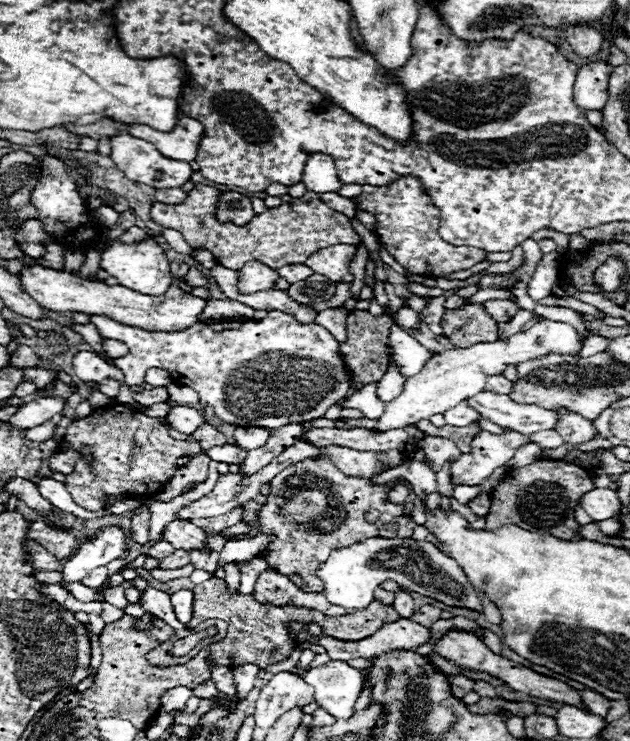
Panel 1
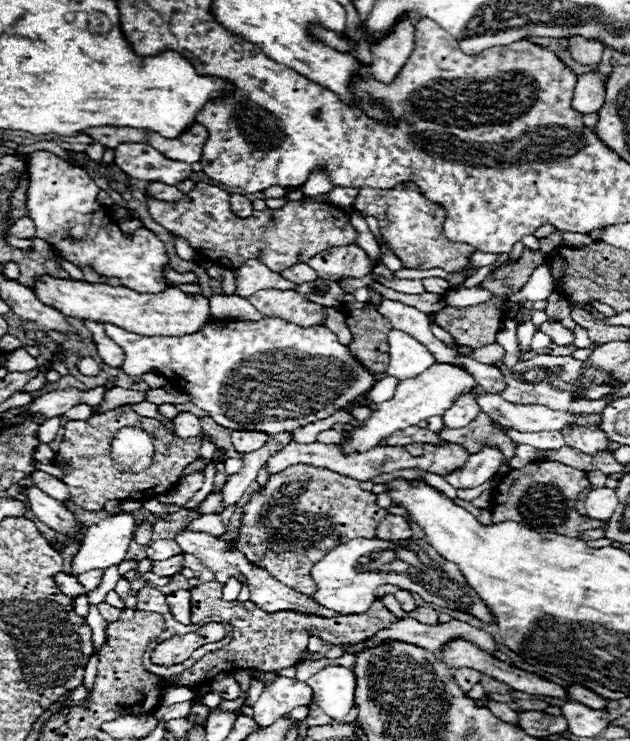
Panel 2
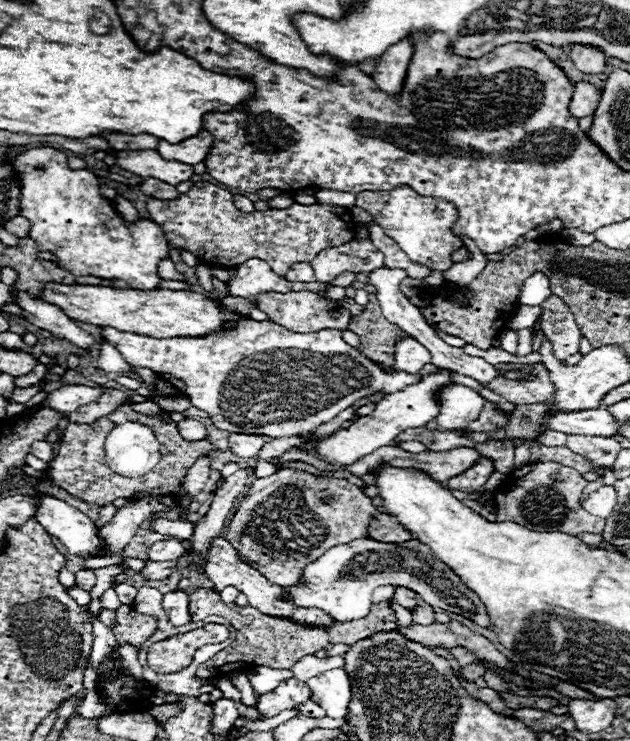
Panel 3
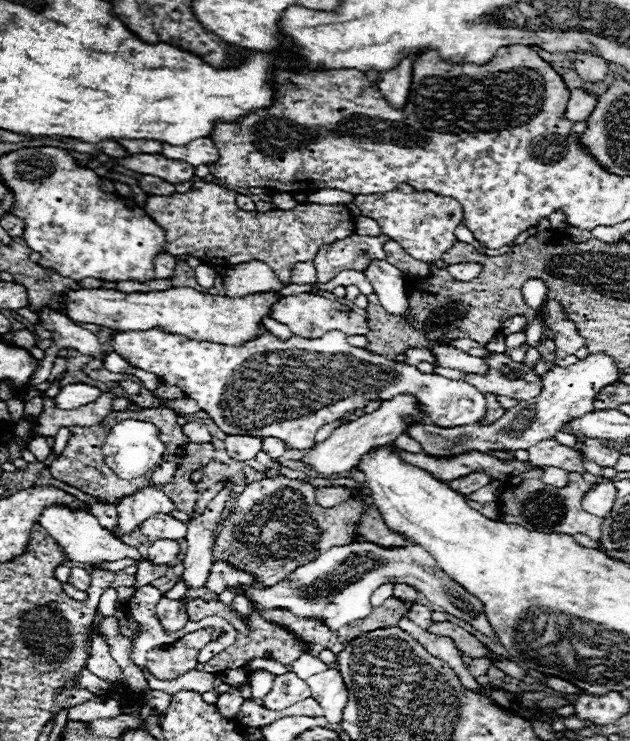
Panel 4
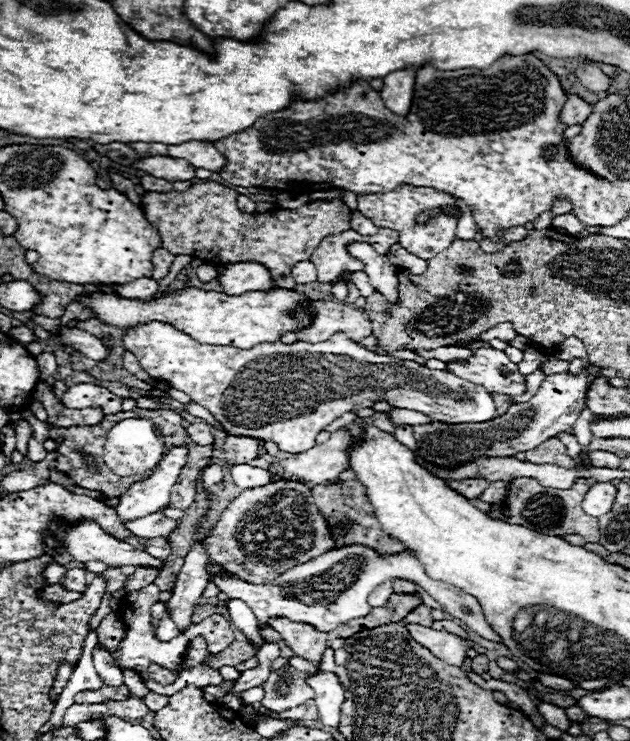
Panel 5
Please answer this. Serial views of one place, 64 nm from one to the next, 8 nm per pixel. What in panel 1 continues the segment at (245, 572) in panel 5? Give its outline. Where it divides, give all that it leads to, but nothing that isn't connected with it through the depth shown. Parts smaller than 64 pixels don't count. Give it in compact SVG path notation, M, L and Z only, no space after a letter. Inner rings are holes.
M304 460L288 466L270 482L270 494L256 514L256 534L276 536L276 540L260 552L260 558L266 558L270 570L284 576L300 576L304 592L322 592L324 582L316 576L316 568L330 552L378 534L380 526L372 526L364 518L368 508L380 512L380 524L402 516L404 506L386 504L386 494L388 488L370 486L370 478L346 476L330 460Z

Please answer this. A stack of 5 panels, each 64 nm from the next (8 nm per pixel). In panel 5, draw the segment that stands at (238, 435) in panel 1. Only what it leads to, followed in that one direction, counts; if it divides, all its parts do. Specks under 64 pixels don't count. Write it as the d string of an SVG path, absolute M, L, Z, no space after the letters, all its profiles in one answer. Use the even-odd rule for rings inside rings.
M228 436L224 442L224 456L230 464L248 464L258 456L258 442L254 438Z

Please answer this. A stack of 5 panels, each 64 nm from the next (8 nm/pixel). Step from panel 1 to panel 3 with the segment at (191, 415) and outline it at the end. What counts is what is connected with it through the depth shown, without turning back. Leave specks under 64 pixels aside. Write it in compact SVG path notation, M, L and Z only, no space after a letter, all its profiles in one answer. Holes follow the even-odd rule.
M184 418L182 422L178 422L178 430L180 430L180 436L186 440L206 440L206 436L208 436L206 426L202 422L190 420L190 418Z

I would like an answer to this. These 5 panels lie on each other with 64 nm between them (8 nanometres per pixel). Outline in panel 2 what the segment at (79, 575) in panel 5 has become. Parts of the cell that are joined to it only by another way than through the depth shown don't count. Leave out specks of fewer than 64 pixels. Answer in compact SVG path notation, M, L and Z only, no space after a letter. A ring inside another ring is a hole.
M90 570L88 574L80 574L78 582L90 592L90 590L94 590L100 584L100 578L102 578L102 570Z

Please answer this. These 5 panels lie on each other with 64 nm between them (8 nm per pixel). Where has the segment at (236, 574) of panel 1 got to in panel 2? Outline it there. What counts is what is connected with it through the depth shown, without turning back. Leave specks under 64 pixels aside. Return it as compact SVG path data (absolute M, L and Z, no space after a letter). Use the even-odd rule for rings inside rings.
M232 577L223 587L223 599L226 601L234 601L237 599L241 590L241 582Z

